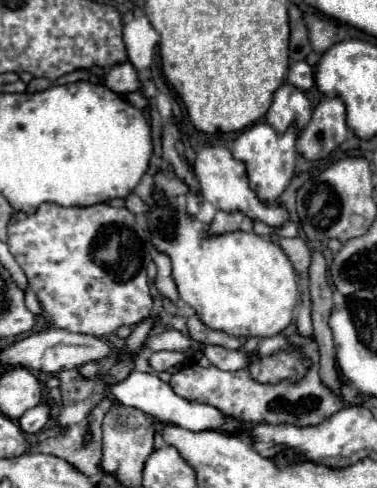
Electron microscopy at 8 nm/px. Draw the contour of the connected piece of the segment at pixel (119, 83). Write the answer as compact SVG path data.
M123 62L123 64L117 64L115 68L109 68L105 72L105 76L101 78L101 82L103 82L103 86L111 88L117 94L127 94L127 92L141 90L137 72L129 62Z

